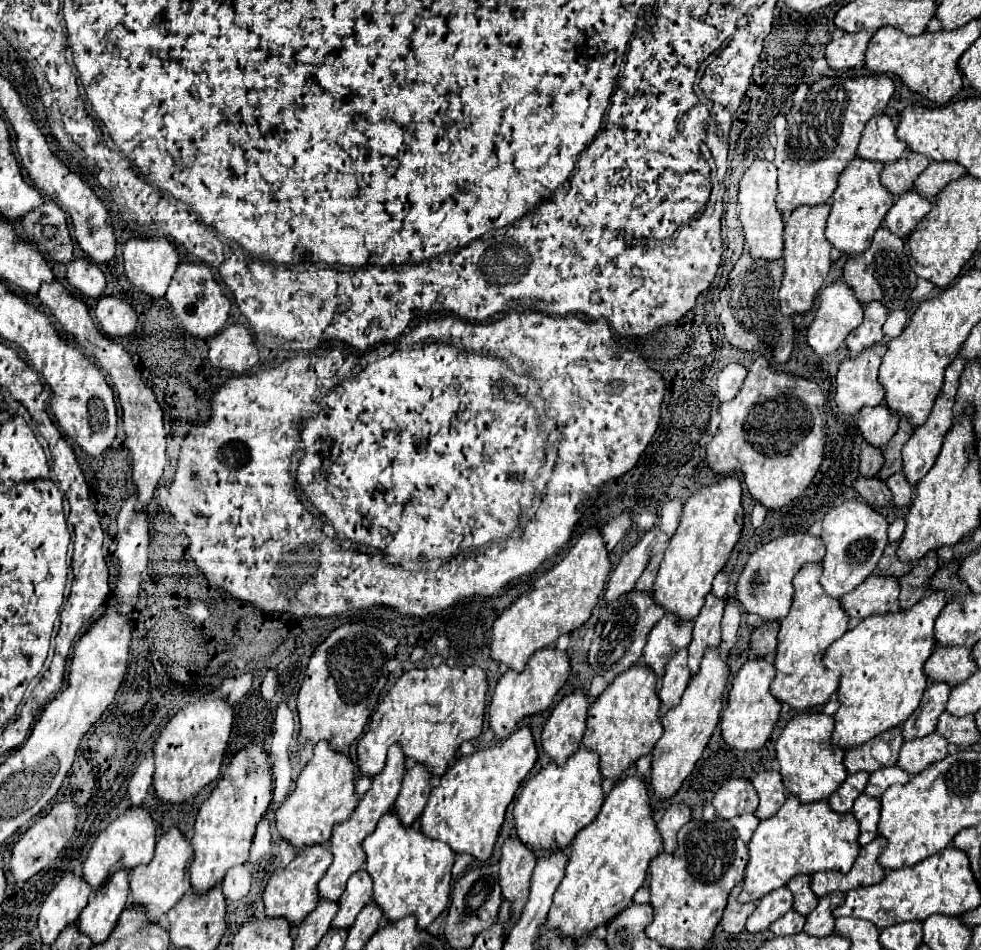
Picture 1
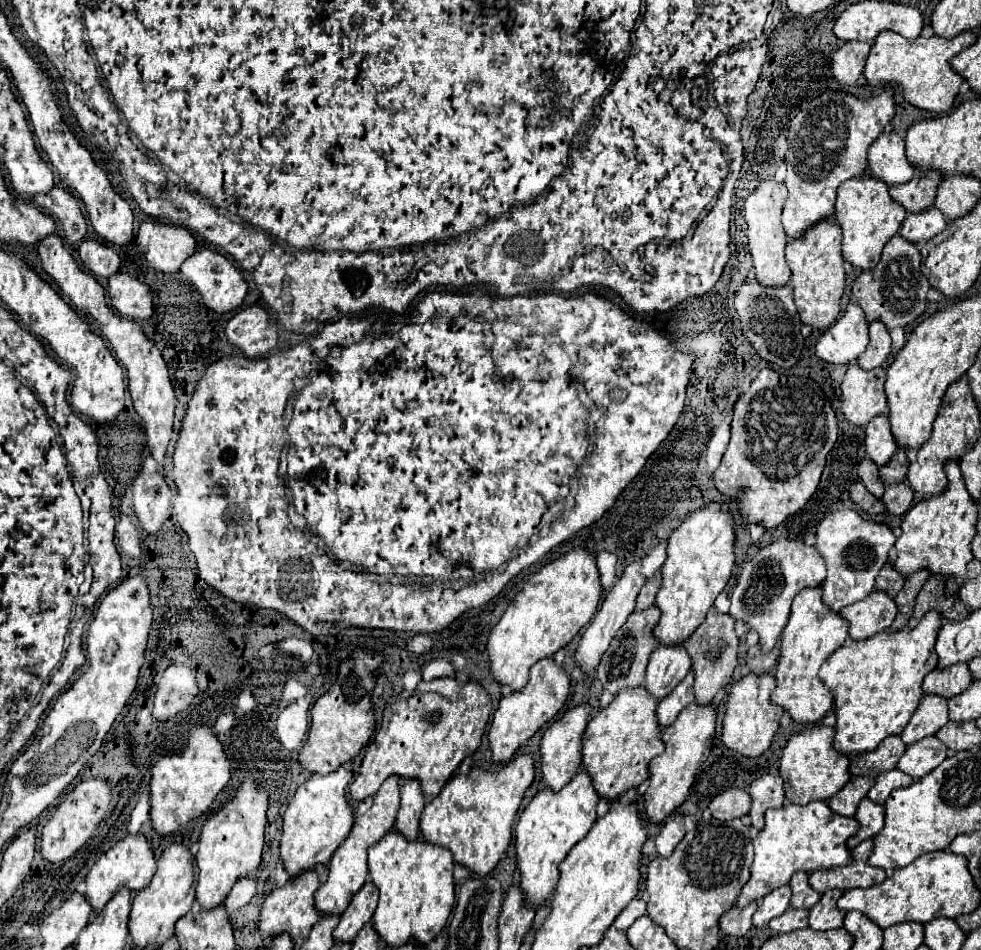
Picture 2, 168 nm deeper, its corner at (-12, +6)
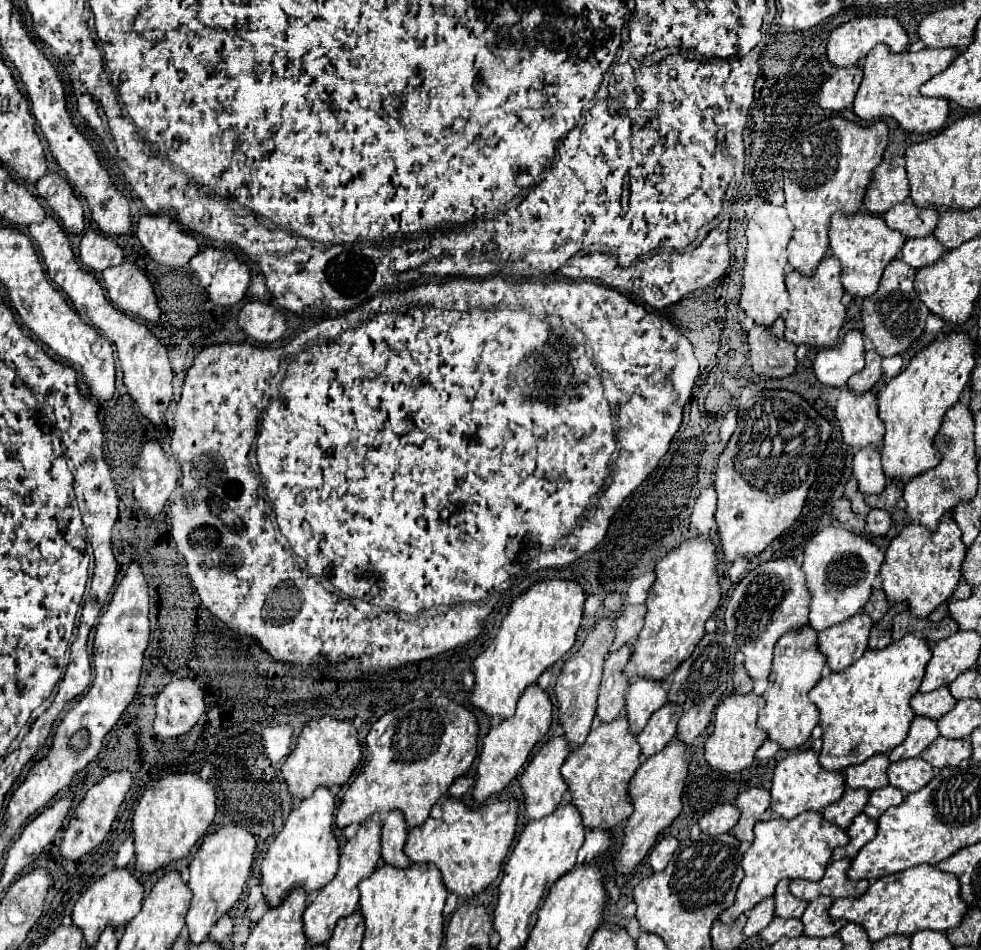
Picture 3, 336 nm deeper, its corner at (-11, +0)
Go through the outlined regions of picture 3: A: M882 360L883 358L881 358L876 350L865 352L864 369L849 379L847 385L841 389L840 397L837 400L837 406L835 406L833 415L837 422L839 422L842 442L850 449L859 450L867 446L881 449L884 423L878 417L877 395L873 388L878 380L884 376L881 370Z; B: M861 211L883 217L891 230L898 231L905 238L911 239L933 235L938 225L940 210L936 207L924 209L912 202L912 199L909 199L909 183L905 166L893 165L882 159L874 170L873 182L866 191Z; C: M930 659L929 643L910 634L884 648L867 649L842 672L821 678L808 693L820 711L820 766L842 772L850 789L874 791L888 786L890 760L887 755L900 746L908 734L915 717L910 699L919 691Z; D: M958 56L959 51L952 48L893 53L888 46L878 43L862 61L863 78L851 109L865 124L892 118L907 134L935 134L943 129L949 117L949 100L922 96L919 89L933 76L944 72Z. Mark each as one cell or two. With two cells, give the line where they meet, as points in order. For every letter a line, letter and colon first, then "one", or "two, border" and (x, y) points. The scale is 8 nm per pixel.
A: two, border (845, 388), (855, 393), (872, 391)
B: two, border (908, 199), (891, 206), (883, 216)
C: two, border (887, 754), (883, 752), (876, 753), (860, 763), (848, 765), (841, 771)
D: one

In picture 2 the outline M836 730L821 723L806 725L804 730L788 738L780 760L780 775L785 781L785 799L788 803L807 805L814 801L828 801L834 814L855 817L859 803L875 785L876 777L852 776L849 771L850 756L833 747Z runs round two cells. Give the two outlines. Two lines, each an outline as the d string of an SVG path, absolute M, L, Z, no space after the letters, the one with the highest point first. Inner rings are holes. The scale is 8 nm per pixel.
M821 723L806 725L804 730L788 738L780 760L780 775L785 781L785 799L788 803L807 805L814 801L829 801L851 780L850 756L833 747L836 730Z
M852 776L848 784L841 788L835 796L830 798L828 806L834 814L848 818L855 817L859 803L875 785L876 777Z

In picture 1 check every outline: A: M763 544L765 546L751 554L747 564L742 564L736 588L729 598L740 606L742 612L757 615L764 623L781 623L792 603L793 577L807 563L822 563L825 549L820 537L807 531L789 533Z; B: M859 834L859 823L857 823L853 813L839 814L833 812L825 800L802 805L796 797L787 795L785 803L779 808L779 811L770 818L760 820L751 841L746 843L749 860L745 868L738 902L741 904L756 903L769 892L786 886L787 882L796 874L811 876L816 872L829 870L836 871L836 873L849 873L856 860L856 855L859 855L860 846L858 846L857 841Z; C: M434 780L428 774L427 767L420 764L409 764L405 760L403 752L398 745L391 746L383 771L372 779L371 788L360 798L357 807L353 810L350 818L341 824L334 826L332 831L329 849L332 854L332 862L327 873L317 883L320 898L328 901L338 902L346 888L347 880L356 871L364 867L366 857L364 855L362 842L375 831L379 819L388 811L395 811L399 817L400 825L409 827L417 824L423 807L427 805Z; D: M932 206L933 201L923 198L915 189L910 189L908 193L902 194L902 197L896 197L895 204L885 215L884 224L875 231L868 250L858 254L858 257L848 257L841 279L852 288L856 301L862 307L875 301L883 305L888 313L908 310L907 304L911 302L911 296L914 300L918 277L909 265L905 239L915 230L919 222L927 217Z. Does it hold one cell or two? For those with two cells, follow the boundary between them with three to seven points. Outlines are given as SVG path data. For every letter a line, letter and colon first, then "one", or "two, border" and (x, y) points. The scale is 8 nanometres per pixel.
A: one
B: one
C: two, border (407, 765), (402, 775), (400, 789), (392, 805), (392, 810)
D: two, border (882, 227), (887, 227), (904, 240)

